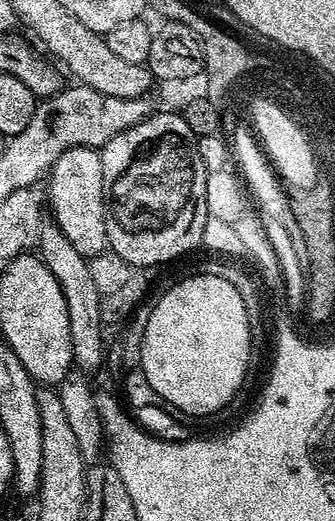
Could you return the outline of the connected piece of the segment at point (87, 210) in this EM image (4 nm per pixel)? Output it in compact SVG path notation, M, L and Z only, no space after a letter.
M71 147L66 149L66 153L62 153L62 157L58 157L58 161L54 161L47 183L48 197L46 193L46 203L48 207L49 205L52 206L51 218L56 220L58 229L62 229L62 233L66 235L66 241L70 241L74 245L74 249L78 249L78 253L82 253L86 257L100 255L103 251L106 251L108 247L108 234L106 233L108 213L104 198L102 157L99 150L95 147Z

